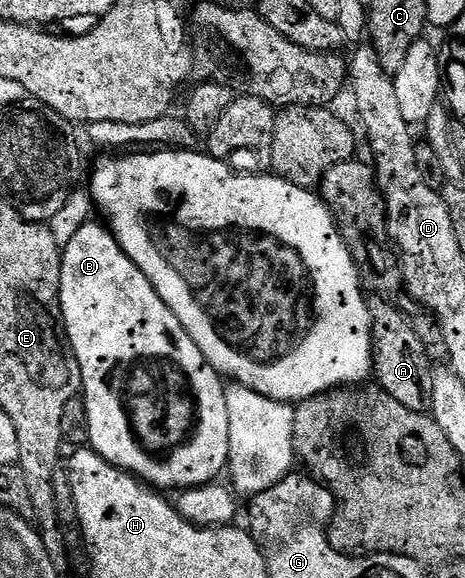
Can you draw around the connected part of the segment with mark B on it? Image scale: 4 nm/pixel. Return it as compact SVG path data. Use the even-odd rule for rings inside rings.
M90 221L81 226L79 233L71 237L61 256L61 321L65 324L65 338L69 340L69 348L79 361L81 370L81 395L85 400L89 430L88 446L111 465L137 476L142 483L154 489L170 487L173 493L177 493L187 487L202 487L204 483L212 483L220 476L217 474L220 471L222 474L229 465L227 425L231 421L231 399L227 394L226 380L206 361L203 353L199 353L199 345L195 345L187 329L179 325L179 317L175 317L175 313L167 309L159 293L155 293L151 281L147 281L139 265L135 265L135 261L127 257L127 253L121 248L108 226L96 222Z

